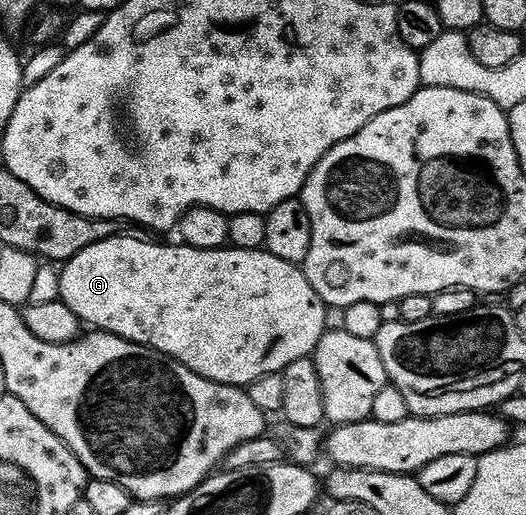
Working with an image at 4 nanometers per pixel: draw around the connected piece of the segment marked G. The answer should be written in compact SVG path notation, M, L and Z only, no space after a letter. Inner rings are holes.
M121 234L111 236L102 242L94 242L94 246L86 246L86 250L78 250L70 259L63 261L60 272L59 299L63 300L70 310L85 325L101 332L113 332L127 340L133 340L147 348L158 350L194 370L194 374L202 374L202 378L222 382L223 384L234 384L247 386L263 375L271 372L281 372L287 364L294 362L294 358L312 356L316 350L316 343L326 331L324 323L323 300L318 298L314 286L304 276L303 267L286 262L274 254L270 254L264 248L234 248L225 246L223 248L192 248L189 244L175 242L176 244L155 244L152 240L139 240L136 236Z

